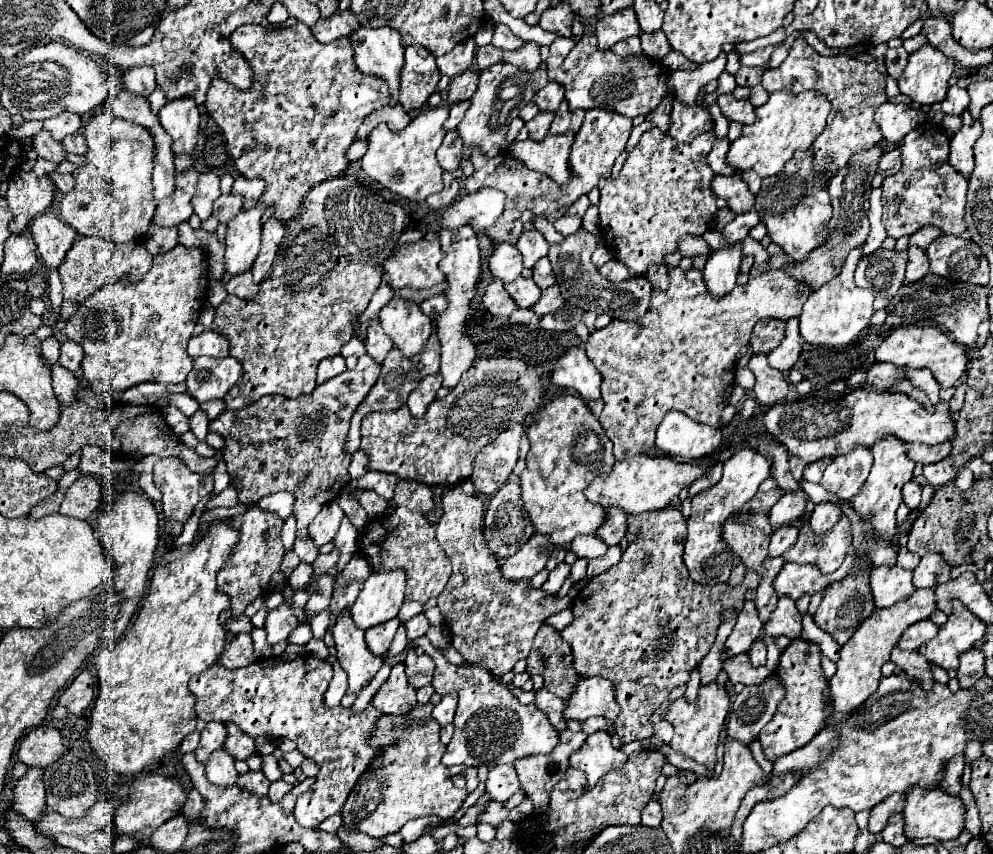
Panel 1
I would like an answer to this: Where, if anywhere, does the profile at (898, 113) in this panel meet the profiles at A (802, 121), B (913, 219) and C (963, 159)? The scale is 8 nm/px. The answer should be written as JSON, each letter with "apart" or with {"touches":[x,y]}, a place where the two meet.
{"A":"apart","B":{"touches":[910,131]},"C":"apart"}

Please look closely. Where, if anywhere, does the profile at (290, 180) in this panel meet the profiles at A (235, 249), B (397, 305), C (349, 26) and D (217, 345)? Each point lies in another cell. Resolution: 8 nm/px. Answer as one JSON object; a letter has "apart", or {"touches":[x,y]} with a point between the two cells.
{"A":{"touches":[263,211]},"B":"apart","C":{"touches":[323,42]},"D":"apart"}

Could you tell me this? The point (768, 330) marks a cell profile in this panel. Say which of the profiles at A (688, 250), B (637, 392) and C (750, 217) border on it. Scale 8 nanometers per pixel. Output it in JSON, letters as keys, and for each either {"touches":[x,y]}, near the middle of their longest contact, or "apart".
{"A":"apart","B":{"touches":[760,320]},"C":"apart"}

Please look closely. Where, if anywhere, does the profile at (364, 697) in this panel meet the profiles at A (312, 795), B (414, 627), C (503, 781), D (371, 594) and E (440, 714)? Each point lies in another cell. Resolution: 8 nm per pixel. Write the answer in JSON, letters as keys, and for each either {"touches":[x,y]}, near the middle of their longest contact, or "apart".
{"A":{"touches":[359,712]},"B":"apart","C":"apart","D":"apart","E":"apart"}

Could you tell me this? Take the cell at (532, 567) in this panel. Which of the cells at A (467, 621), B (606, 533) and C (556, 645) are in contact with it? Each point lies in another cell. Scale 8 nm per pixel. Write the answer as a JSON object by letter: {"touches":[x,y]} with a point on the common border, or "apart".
{"A":{"touches":[507,578]},"B":"apart","C":"apart"}

